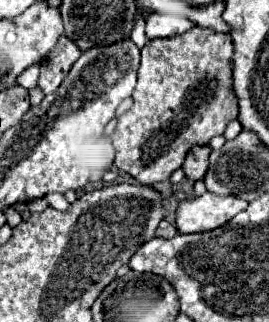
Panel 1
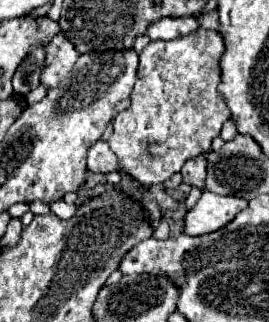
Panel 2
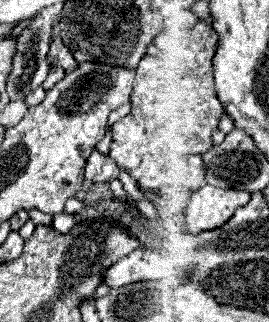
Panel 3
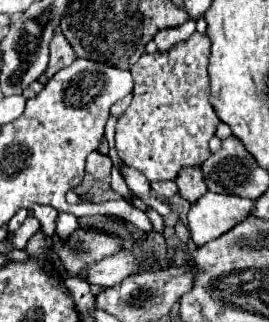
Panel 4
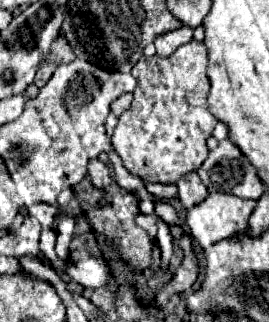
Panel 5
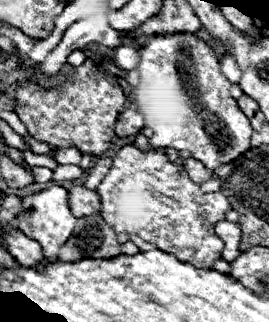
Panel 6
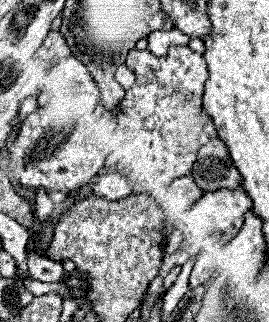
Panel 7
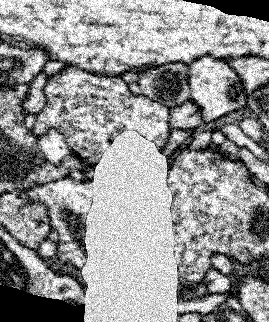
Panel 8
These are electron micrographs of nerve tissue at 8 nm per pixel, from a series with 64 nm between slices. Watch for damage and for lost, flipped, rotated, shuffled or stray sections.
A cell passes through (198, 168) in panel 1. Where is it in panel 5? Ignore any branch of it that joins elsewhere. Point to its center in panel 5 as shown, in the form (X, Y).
(192, 192)

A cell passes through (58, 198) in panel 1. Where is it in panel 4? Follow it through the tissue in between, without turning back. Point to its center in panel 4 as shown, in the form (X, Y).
(66, 223)

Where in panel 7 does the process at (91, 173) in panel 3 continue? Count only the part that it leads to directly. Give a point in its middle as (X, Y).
(113, 187)

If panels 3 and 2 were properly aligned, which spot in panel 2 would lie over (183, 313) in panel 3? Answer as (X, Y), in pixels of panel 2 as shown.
(186, 320)

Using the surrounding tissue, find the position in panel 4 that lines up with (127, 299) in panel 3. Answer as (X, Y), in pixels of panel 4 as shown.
(127, 293)

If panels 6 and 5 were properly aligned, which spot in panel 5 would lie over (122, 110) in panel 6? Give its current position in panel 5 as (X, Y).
(92, 192)

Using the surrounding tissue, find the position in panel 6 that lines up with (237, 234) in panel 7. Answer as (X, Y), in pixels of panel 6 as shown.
(21, 232)

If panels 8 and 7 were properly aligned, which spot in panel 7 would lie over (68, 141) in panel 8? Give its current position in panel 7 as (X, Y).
(132, 87)

